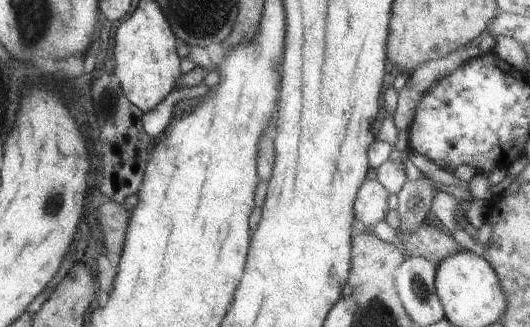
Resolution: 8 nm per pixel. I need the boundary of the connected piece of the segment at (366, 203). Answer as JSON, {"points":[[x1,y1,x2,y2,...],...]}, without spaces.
{"points":[[365,179,357,189,353,203,354,218,360,220,366,230,371,228,387,214,386,205,389,193,377,179]]}

